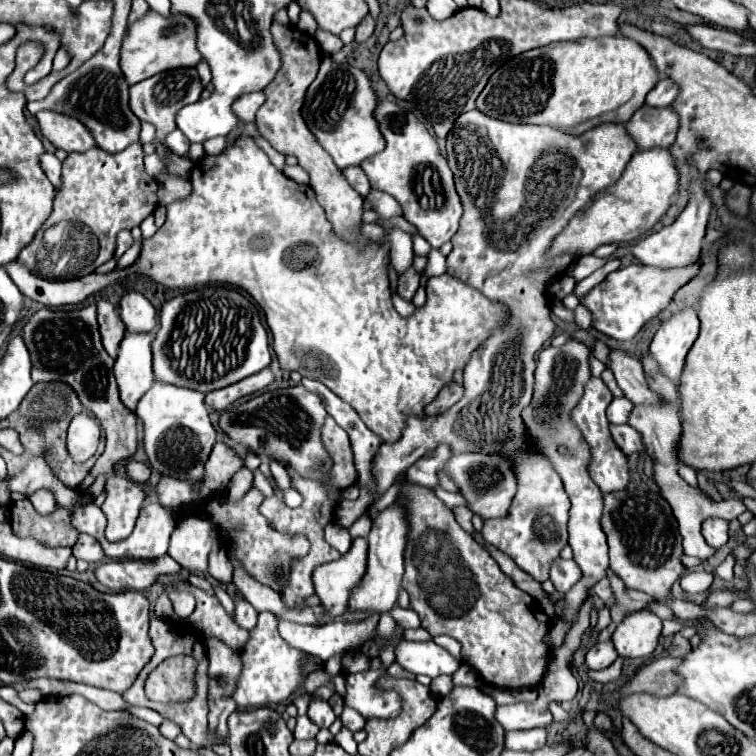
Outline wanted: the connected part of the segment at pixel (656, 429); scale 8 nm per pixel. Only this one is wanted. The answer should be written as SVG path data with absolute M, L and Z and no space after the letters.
M644 352L640 356L640 362L644 366L644 372L648 374L648 386L652 386L652 390L656 390L656 394L660 394L664 398L664 402L658 402L656 406L634 406L630 416L628 416L628 426L632 426L636 432L640 432L642 442L648 450L648 454L654 458L654 478L662 490L662 496L668 500L668 504L674 510L674 516L678 518L680 524L680 534L684 538L682 546L684 546L684 554L688 556L698 556L702 560L708 560L714 550L708 548L706 540L700 534L700 524L710 518L710 516L732 516L738 518L746 506L740 500L728 498L722 502L712 502L702 490L688 486L680 476L678 476L678 458L676 458L676 442L680 440L680 432L682 432L682 422L680 422L680 402L678 402L678 394L676 394L676 386L672 386L672 382L668 382L668 378L664 378L664 374L660 374L660 368L656 366L656 362L652 362L652 356L648 352Z

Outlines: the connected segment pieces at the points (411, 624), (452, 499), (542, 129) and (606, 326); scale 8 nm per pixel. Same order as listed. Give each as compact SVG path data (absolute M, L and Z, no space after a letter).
M396 606L396 608L390 610L390 614L392 614L392 618L394 618L402 628L420 628L420 618L418 618L418 614L416 614L412 608L404 610L404 608Z
M436 487L434 492L438 498L440 498L450 510L456 506L467 506L466 500L459 494L451 494L440 487Z
M470 110L470 112L462 114L462 116L456 120L456 124L454 124L454 128L450 130L448 140L446 140L446 158L448 158L448 164L450 164L450 168L452 168L452 172L454 172L456 190L458 190L460 200L462 200L462 206L464 206L464 216L462 216L462 220L460 220L458 232L456 232L454 238L452 238L452 246L454 246L454 248L452 248L452 252L448 254L448 274L452 274L452 276L460 278L462 282L474 286L476 290L480 290L480 292L482 292L484 296L488 296L490 300L498 300L498 302L506 304L506 306L510 308L510 312L512 312L512 318L510 318L510 322L508 322L502 330L496 330L496 332L472 354L470 362L468 362L466 368L464 368L464 382L462 382L464 394L462 394L460 402L456 402L456 406L444 410L444 414L438 414L438 416L428 416L428 414L424 414L424 416L408 416L408 418L406 418L406 426L404 426L404 430L402 430L402 438L400 438L398 442L392 442L392 444L382 444L380 450L378 450L378 454L374 456L374 476L376 476L376 484L378 484L378 490L376 490L378 496L392 486L392 482L396 480L396 474L406 472L408 466L412 466L420 456L424 456L428 450L436 450L436 446L440 446L440 444L446 444L454 454L462 454L462 452L484 452L484 454L500 454L500 456L512 460L512 464L514 464L512 470L514 470L516 482L518 482L516 498L512 498L512 506L510 506L510 510L508 510L508 514L506 514L504 518L494 518L494 520L486 520L486 522L484 522L484 526L482 526L482 538L484 538L486 542L490 542L492 546L496 546L498 550L504 550L504 548L506 548L504 554L508 554L524 572L528 572L530 576L534 576L534 580L538 580L538 582L548 580L550 562L556 560L558 554L560 554L560 550L568 544L566 522L568 522L568 510L570 510L570 500L568 500L568 496L566 496L566 492L564 492L564 486L562 486L560 476L556 474L556 470L552 468L552 464L548 462L548 458L544 458L544 454L536 454L536 450L532 450L532 444L528 442L528 432L524 430L524 420L522 420L522 410L524 410L524 408L530 404L530 400L532 400L534 370L536 370L534 354L536 354L536 352L542 348L542 344L544 344L546 340L550 340L552 334L554 334L554 322L552 322L552 318L550 318L550 306L548 306L548 304L550 304L550 298L548 298L546 286L548 286L548 282L558 274L558 268L568 266L568 264L574 262L572 256L558 256L558 258L554 258L554 260L548 260L544 254L546 254L552 238L554 238L558 232L562 232L562 228L568 224L568 220L570 220L578 210L582 210L582 206L584 206L596 192L608 188L610 184L614 184L614 182L620 178L620 174L624 172L626 164L628 164L628 160L632 158L634 152L636 152L636 144L634 144L632 138L626 134L626 130L624 130L622 124L600 124L600 126L584 132L582 136L570 136L570 134L560 132L560 130L554 130L554 128L550 128L550 126L530 126L530 124L508 124L508 122L500 122L500 120L488 118L486 114L482 114L482 112L478 112L478 110Z
M702 256L692 262L692 266L684 266L680 270L656 270L654 266L644 264L630 264L626 268L620 268L606 276L592 292L588 292L582 298L582 304L592 312L594 316L594 328L606 336L612 336L616 340L630 340L638 334L638 330L652 318L656 318L668 302L674 298L674 294L688 284L702 266Z

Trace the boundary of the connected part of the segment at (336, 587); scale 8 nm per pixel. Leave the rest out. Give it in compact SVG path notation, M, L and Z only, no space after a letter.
M356 538L352 548L340 560L316 566L312 572L314 594L320 598L324 608L320 624L334 622L340 618L340 614L344 614L352 586L356 586L366 572L366 552L366 540Z

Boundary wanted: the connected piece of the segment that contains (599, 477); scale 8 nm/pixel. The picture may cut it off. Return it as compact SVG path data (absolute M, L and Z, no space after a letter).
M590 378L584 386L584 394L580 398L580 402L572 408L572 422L576 424L576 428L580 430L582 438L588 442L590 446L590 454L592 454L592 460L588 464L588 474L590 478L596 482L596 486L608 494L608 492L616 492L616 490L622 490L626 488L628 484L628 460L624 456L624 452L616 446L616 442L612 440L610 436L610 430L608 430L608 418L606 418L606 408L612 400L612 394L610 390L606 388L606 384L600 380L600 378Z

